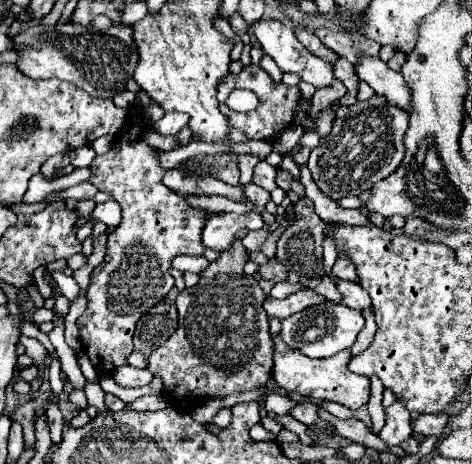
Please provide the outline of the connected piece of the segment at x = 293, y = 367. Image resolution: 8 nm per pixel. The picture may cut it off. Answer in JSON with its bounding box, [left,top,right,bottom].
[273,336,369,410]

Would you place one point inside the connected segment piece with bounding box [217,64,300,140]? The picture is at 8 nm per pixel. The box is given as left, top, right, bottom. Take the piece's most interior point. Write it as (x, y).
(277, 102)

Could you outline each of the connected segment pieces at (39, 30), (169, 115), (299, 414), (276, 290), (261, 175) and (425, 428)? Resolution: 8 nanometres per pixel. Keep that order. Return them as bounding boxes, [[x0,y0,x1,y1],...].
[[11,20,139,96],[155,112,189,134],[289,402,319,426],[271,282,299,298],[253,160,277,192],[411,414,441,436]]

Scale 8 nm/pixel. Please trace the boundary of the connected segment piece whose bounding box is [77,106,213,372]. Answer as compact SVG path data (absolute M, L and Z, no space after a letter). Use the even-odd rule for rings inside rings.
M133 106L111 150L95 156L89 166L89 182L97 186L97 190L111 194L123 210L121 224L107 238L103 264L91 272L89 304L77 320L83 350L89 354L97 372L111 372L125 364L133 352L131 340L137 320L173 288L173 276L169 274L173 258L179 254L201 256L205 252L201 232L213 214L203 208L191 208L185 199L167 190L161 181L167 170L159 164L157 148L145 142L147 128L143 112Z

